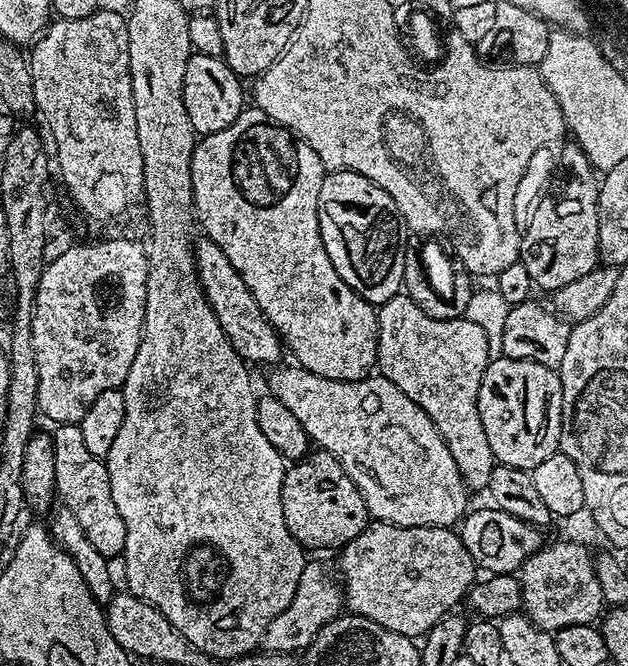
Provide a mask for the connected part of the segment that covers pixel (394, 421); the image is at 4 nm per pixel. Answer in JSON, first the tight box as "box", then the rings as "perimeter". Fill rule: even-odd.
{"box":[269,366,470,528],"perimeter":[[[280,366],[269,378],[270,394],[293,411],[308,439],[317,449],[328,452],[350,474],[354,486],[360,488],[362,498],[368,507],[368,515],[373,521],[394,526],[418,526],[419,528],[452,528],[461,523],[462,517],[469,511],[468,495],[470,489],[450,454],[450,446],[438,434],[436,423],[394,382],[385,376],[369,374],[362,380],[335,380],[322,378],[310,370],[299,366],[284,368]]]}

